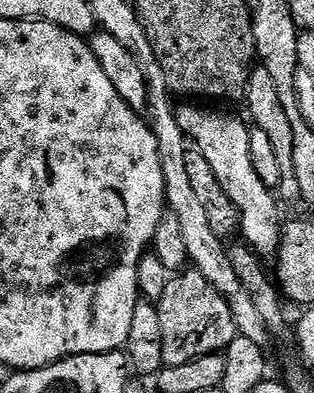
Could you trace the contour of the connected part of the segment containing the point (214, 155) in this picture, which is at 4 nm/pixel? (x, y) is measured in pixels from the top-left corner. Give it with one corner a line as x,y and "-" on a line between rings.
190,102
183,104
186,105
179,107
176,112
180,130
186,133
193,147
208,160
212,173
223,187
223,193
237,206
241,216
241,239
259,256
273,257
282,240
284,216
278,213
279,197
268,186
264,186
264,182
260,182
252,166
252,154
248,154
250,128
247,121
225,116
222,112
205,112
202,108
193,108

